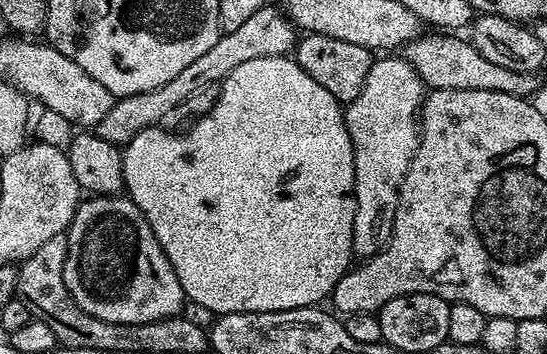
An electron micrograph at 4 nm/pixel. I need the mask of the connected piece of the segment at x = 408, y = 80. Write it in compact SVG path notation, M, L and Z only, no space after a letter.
M380 56L366 72L362 92L347 103L344 123L354 152L354 236L352 253L367 260L388 245L400 199L400 185L420 143L420 108L426 87L420 74L403 56Z

